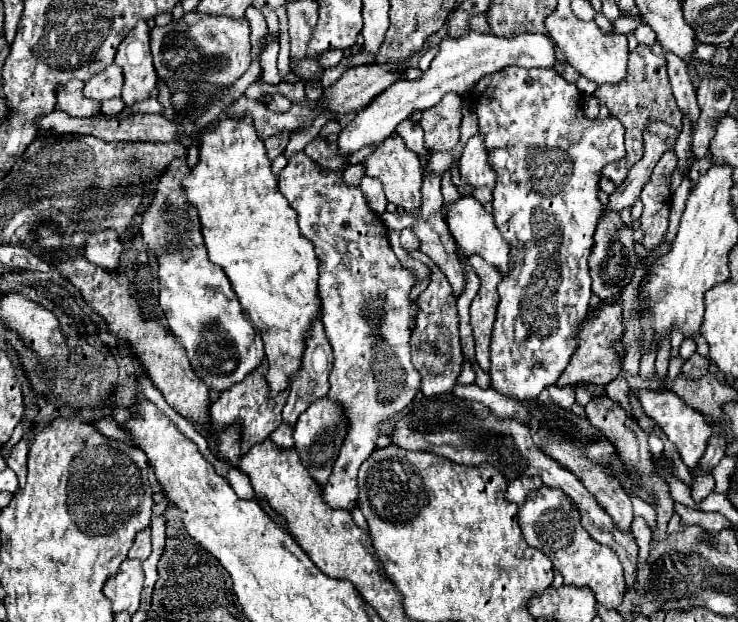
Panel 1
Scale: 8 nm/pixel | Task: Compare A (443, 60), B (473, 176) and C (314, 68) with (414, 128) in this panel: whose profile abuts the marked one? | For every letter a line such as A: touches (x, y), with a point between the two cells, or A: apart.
A: touches (399, 123)
B: apart
C: apart

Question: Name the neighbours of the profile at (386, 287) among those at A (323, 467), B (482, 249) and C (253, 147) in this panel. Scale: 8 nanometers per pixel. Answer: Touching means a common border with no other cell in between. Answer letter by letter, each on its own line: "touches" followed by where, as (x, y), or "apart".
A: touches (342, 439)
B: apart
C: touches (305, 239)

